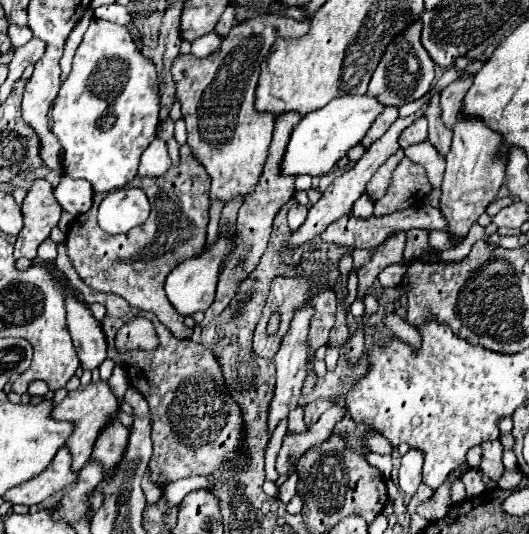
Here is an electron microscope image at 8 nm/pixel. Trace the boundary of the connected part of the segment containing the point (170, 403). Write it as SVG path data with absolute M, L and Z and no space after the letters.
M66 241L58 243L56 265L66 273L70 285L74 285L86 301L98 301L106 305L108 313L102 321L106 339L108 339L108 357L114 363L126 365L130 383L146 397L152 415L152 443L154 455L150 459L152 481L178 481L190 475L208 475L224 465L236 467L244 463L244 455L240 453L242 443L242 417L240 407L230 399L224 377L220 373L220 365L212 351L204 349L200 343L190 339L176 339L158 319L154 319L154 329L160 339L160 345L154 351L118 351L114 345L116 333L122 325L136 317L154 317L152 313L138 311L130 307L120 295L98 293L86 283L80 281L72 261L66 255Z

